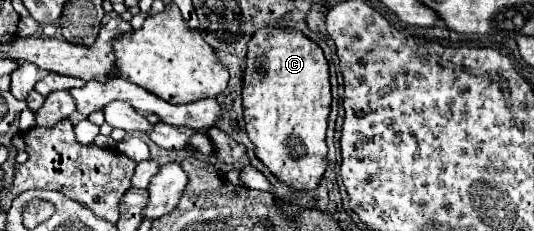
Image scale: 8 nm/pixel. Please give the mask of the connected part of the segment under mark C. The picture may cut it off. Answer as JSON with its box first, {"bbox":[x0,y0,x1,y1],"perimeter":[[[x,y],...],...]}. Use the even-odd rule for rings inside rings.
{"bbox":[242,26,330,190],"perimeter":[[[268,26],[250,38],[242,76],[246,132],[266,168],[296,190],[318,186],[326,170],[326,126],[330,114],[330,66],[322,48],[304,32]]]}

